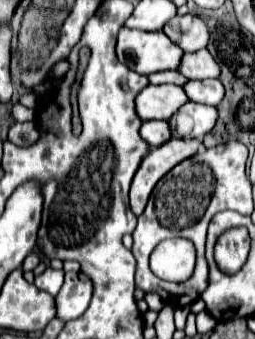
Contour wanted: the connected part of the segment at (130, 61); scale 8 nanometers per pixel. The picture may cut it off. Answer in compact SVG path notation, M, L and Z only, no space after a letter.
M123 27L117 39L117 57L129 69L151 75L157 71L177 69L183 49L175 47L163 31L139 31Z

